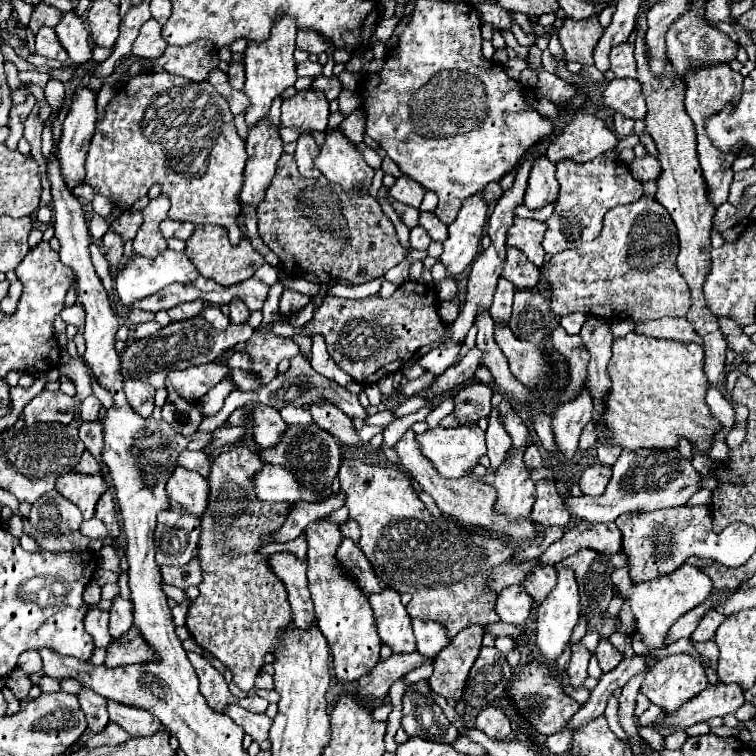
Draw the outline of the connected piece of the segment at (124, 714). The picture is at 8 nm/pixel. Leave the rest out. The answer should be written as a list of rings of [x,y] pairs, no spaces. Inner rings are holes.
[[[112,700],[108,702],[108,712],[110,720],[120,724],[126,732],[130,732],[130,736],[152,736],[158,732],[170,734],[170,730],[164,728],[158,718],[150,716],[150,712],[142,712],[138,708],[126,708],[122,704],[114,704]]]

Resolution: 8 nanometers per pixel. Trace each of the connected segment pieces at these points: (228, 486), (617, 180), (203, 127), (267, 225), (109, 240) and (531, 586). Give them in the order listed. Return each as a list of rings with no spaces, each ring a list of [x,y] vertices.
[[[244,444],[232,446],[228,452],[222,452],[212,462],[212,470],[208,476],[210,496],[208,496],[208,506],[200,518],[202,532],[198,540],[202,584],[198,586],[200,590],[198,598],[190,602],[190,608],[186,614],[186,628],[194,636],[198,646],[210,652],[212,656],[216,656],[220,662],[224,662],[232,670],[234,682],[246,692],[252,690],[254,680],[264,666],[264,656],[270,650],[274,650],[274,644],[292,624],[292,610],[288,604],[286,588],[282,580],[274,572],[270,572],[272,568],[268,564],[268,556],[258,552],[264,546],[262,538],[274,536],[278,528],[282,528],[290,512],[290,504],[272,504],[256,498],[252,480],[254,480],[254,474],[258,474],[262,468],[264,468],[264,462],[260,460],[260,456],[248,450],[248,446]]]
[[[608,150],[598,158],[578,164],[574,160],[556,162],[556,178],[560,182],[560,198],[554,206],[554,214],[550,216],[548,230],[544,236],[544,252],[558,254],[568,248],[576,248],[582,242],[594,240],[600,234],[604,214],[618,204],[632,204],[642,196],[642,184],[630,176],[630,170],[620,160],[616,150]]]
[[[168,72],[138,74],[132,76],[128,84],[108,102],[104,116],[98,122],[86,156],[84,182],[90,184],[100,196],[106,196],[118,212],[130,210],[136,200],[146,196],[152,184],[160,184],[162,194],[172,200],[172,220],[192,222],[196,226],[222,226],[228,232],[230,244],[238,246],[242,240],[242,230],[236,218],[242,214],[240,190],[244,182],[246,158],[244,142],[236,134],[234,116],[228,102],[214,90],[214,86],[208,82],[188,82],[186,86],[186,78]]]
[[[286,152],[278,160],[276,176],[266,188],[264,200],[258,204],[258,230],[264,244],[280,258],[280,268],[284,274],[292,278],[304,278],[316,284],[328,284],[336,278],[350,280],[352,284],[364,284],[368,280],[384,276],[406,256],[406,250],[396,238],[394,224],[372,196],[354,196],[352,200],[346,192],[338,190],[336,186],[330,186],[324,176],[316,180],[300,176],[294,156]]]
[[[106,232],[104,238],[102,238],[102,244],[106,248],[106,256],[108,256],[108,262],[114,270],[114,264],[118,264],[118,260],[122,260],[122,252],[124,252],[124,242],[120,238],[120,234],[116,232]]]
[[[536,564],[522,582],[522,586],[534,598],[536,604],[540,604],[550,594],[554,584],[556,584],[556,568],[550,564]]]

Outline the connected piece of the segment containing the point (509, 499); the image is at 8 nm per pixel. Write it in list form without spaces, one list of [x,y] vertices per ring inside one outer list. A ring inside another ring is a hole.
[[[514,448],[498,466],[494,488],[498,492],[496,512],[508,518],[528,518],[536,500],[536,484],[524,464],[524,448]]]

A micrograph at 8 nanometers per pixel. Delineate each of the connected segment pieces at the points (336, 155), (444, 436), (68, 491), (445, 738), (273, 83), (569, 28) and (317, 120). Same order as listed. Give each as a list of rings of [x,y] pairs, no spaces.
[[[340,128],[326,132],[326,140],[320,146],[314,164],[330,182],[340,184],[350,196],[360,194],[354,192],[354,186],[360,182],[364,184],[366,194],[374,176],[374,170],[366,164],[358,148],[340,132]]]
[[[460,424],[456,428],[442,428],[436,426],[428,430],[426,434],[418,436],[418,442],[422,446],[422,452],[426,458],[436,466],[436,470],[446,478],[464,478],[468,476],[476,466],[478,460],[486,454],[486,438],[484,430],[478,428],[478,424]]]
[[[68,472],[58,478],[56,488],[66,496],[70,502],[74,502],[84,520],[90,520],[94,516],[94,508],[98,498],[110,488],[108,482],[104,480],[102,474],[78,474],[78,472]]]
[[[422,680],[408,686],[402,698],[402,706],[402,728],[410,738],[416,736],[446,744],[454,744],[458,740],[458,728],[444,716],[442,708],[430,698],[428,682]]]
[[[282,16],[278,22],[274,22],[268,40],[264,42],[250,42],[244,52],[244,66],[246,66],[246,86],[244,94],[250,98],[250,108],[246,110],[246,124],[252,128],[258,120],[262,120],[270,104],[276,96],[280,96],[288,86],[294,86],[296,82],[296,64],[294,64],[294,50],[296,50],[296,20],[292,16]]]
[[[592,16],[590,20],[564,20],[564,26],[560,28],[558,36],[566,52],[566,60],[578,62],[582,66],[592,64],[592,52],[598,44],[604,28],[598,22],[598,16]]]
[[[306,88],[298,90],[292,98],[282,104],[282,126],[298,126],[304,132],[324,132],[328,126],[330,102],[322,90]]]

